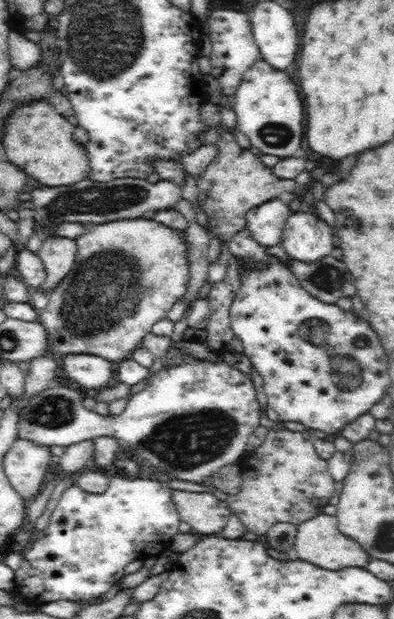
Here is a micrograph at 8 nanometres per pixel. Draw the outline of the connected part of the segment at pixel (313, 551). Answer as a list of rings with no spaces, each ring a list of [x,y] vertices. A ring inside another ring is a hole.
[[[324,513],[297,526],[292,555],[294,558],[309,561],[314,565],[331,571],[349,567],[365,568],[371,560],[371,557],[360,547],[357,541],[344,535],[338,529],[337,518],[334,515],[326,515]]]

